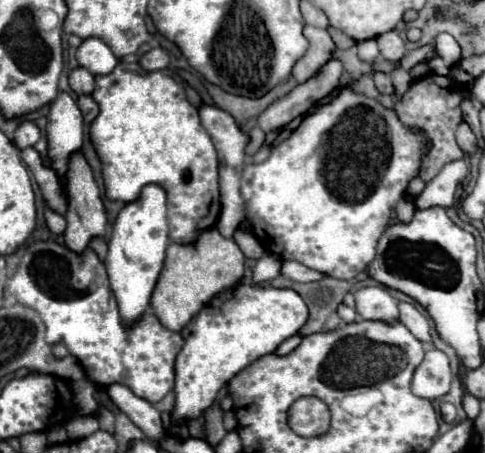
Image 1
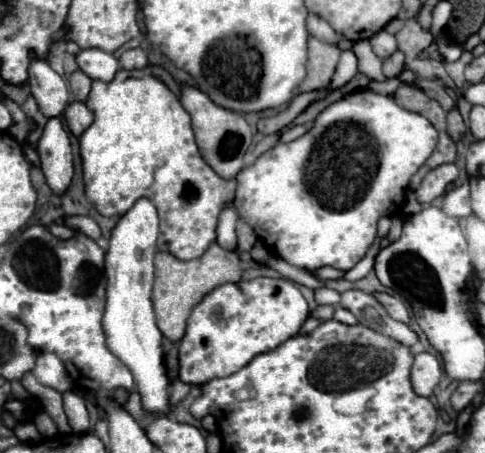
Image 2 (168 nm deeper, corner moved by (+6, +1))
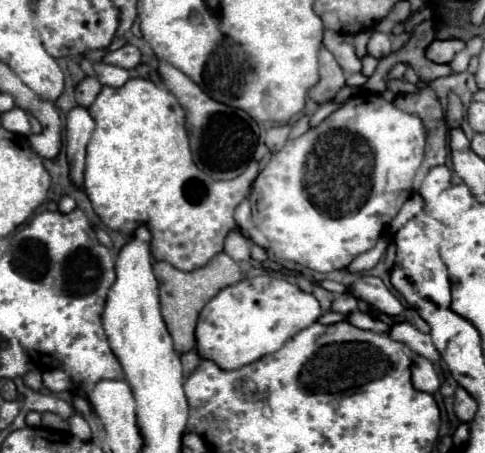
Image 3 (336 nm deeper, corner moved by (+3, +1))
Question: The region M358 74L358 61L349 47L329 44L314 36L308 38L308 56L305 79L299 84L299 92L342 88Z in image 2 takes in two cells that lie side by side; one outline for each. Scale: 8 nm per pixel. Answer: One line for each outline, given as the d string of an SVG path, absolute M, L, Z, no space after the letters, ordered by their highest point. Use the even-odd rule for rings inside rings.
M309 36L306 75L299 84L299 92L327 89L342 51L339 45Z
M345 47L335 67L335 73L327 86L328 91L331 92L337 90L337 88L342 88L342 86L349 83L356 74L358 74L357 56L355 56L355 53L352 52L349 47Z

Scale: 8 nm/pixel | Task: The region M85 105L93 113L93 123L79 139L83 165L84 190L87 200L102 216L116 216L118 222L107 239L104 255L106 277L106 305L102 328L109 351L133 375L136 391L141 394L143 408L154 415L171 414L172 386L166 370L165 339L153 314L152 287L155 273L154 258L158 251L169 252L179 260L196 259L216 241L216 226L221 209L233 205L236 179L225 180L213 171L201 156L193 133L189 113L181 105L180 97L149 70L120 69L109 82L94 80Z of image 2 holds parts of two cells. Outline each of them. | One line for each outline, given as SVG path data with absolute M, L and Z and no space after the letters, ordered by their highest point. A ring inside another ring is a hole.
M120 69L109 82L94 80L85 105L93 113L93 123L79 139L83 165L84 190L87 200L102 216L120 217L139 198L149 198L159 215L159 251L169 252L179 260L196 259L216 241L216 226L221 209L233 205L236 179L225 180L213 171L201 156L193 133L189 113L181 105L180 97L149 70Z
M139 198L135 204L118 217L107 239L104 255L106 277L106 305L102 316L102 328L109 351L113 353L133 375L136 391L141 394L143 408L154 415L171 414L172 386L166 370L165 339L153 314L152 287L155 273L154 258L159 251L159 215L149 198Z

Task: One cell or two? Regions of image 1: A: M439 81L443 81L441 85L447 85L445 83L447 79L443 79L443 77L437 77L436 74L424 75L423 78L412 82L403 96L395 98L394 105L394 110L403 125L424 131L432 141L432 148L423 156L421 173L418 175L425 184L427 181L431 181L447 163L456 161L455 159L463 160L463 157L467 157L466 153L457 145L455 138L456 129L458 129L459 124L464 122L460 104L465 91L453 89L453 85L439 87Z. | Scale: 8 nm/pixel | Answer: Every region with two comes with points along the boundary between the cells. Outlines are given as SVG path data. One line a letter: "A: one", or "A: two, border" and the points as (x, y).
A: one

